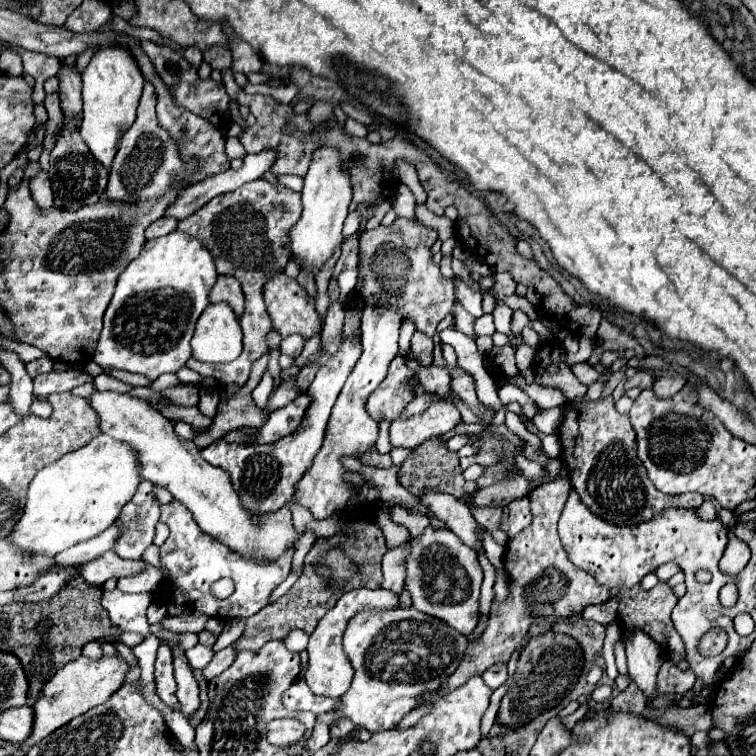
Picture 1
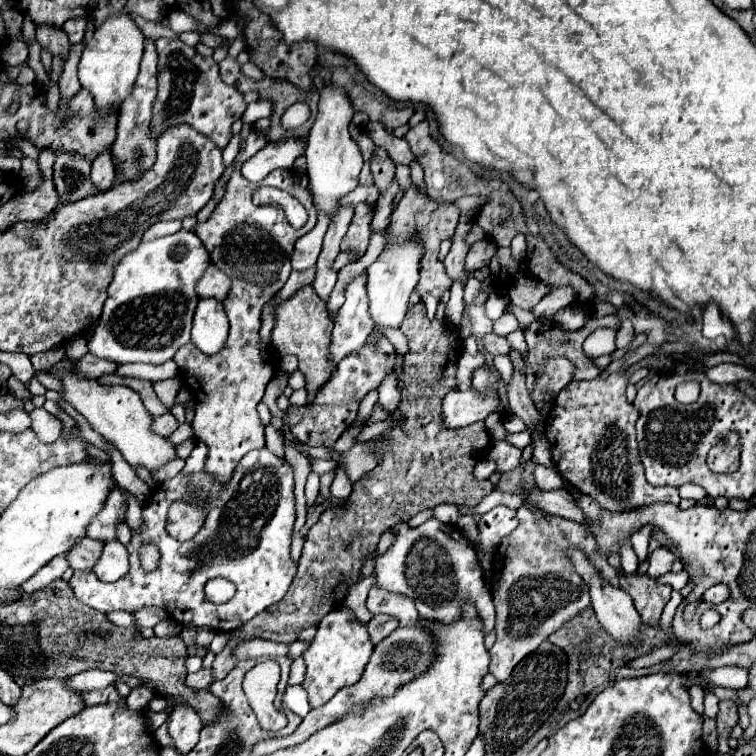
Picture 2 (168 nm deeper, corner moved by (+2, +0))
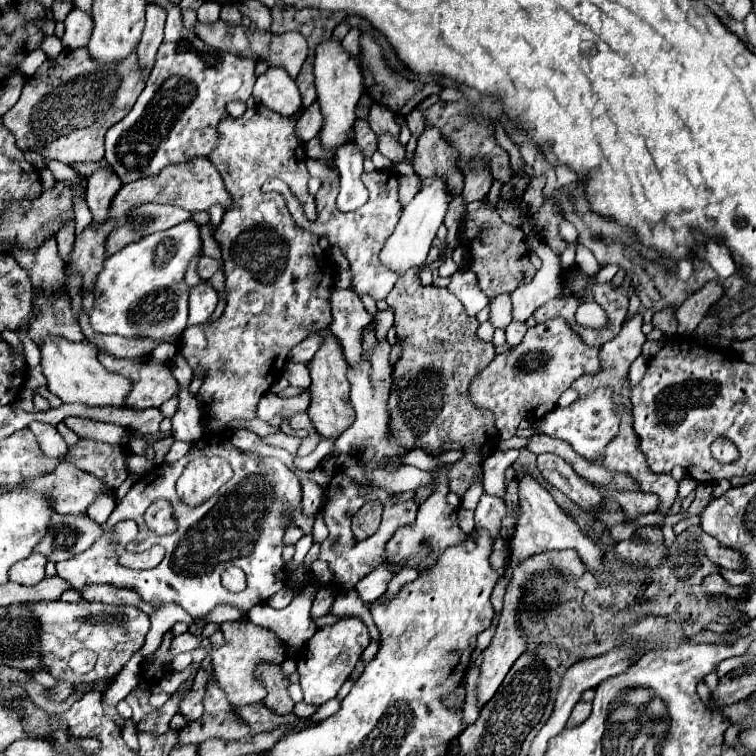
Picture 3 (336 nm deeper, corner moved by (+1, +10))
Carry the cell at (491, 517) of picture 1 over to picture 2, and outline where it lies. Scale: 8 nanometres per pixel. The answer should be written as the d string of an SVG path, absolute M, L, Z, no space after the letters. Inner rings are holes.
M422 302L414 308L408 308L400 330L410 344L410 352L404 358L404 376L398 380L402 404L398 406L396 414L402 414L404 420L386 432L386 438L392 440L386 446L378 466L354 484L346 504L324 510L320 520L310 528L298 560L298 572L286 596L278 604L266 608L266 612L254 616L254 620L242 624L236 630L238 638L228 640L226 648L216 654L212 664L214 680L222 680L222 676L234 668L236 656L232 650L238 644L260 638L264 632L302 632L310 626L316 626L328 612L338 608L346 600L348 590L362 580L360 572L366 556L374 552L384 530L438 504L476 506L494 490L488 480L478 482L472 476L476 454L490 446L490 436L484 422L470 424L462 430L446 430L438 416L442 396L450 390L456 390L456 362L462 352L460 336L450 330L446 322L430 322Z

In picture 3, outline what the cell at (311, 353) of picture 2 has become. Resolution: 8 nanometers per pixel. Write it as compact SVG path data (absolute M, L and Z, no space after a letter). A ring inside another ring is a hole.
M333 334L327 336L327 340L323 342L323 346L319 348L319 352L315 354L315 358L307 364L309 372L311 372L311 406L309 406L309 418L313 428L317 430L319 436L323 438L339 438L341 432L345 432L353 420L355 420L355 410L349 402L349 382L347 382L347 360L343 358L343 350L339 350L339 346L335 346L335 338Z

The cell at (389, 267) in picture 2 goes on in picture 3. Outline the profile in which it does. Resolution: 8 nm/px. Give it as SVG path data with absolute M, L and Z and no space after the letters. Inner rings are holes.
M433 178L431 184L421 188L421 192L403 208L399 226L395 228L395 234L385 242L381 256L383 264L391 266L399 274L405 274L411 266L419 266L425 262L427 252L431 248L431 242L435 240L437 228L443 224L443 218L447 214L449 202L451 202L451 190L447 188L447 182L443 178Z

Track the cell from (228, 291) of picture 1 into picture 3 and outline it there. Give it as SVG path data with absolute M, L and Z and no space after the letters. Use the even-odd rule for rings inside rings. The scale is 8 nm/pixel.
M201 256L199 264L197 264L197 276L201 280L209 280L217 270L219 270L219 262L217 260L213 260L209 256Z

